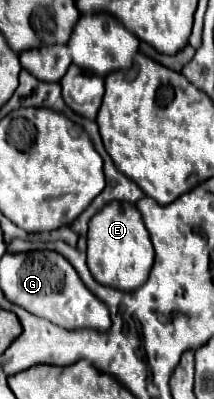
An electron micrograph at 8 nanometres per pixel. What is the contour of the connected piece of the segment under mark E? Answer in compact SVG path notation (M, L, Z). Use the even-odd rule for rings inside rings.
M111 201L89 221L87 265L101 285L121 291L139 289L139 285L147 281L153 265L153 243L135 205L127 201Z

